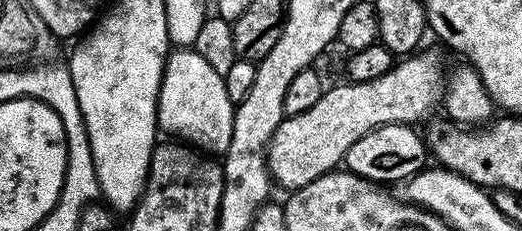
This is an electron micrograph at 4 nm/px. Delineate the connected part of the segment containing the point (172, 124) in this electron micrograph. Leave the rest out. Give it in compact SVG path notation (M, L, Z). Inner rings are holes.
M174 49L166 56L166 66L162 68L162 84L158 89L158 126L163 132L175 135L202 151L210 151L211 156L222 157L232 142L235 103L228 97L225 78L200 57L193 49Z

